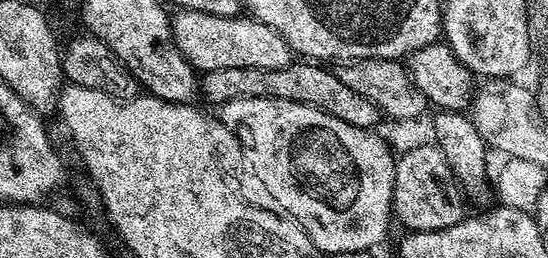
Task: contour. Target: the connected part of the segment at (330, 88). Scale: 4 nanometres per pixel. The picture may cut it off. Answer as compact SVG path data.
M292 62L277 70L237 66L229 66L225 70L209 70L202 73L199 92L212 106L224 104L233 98L277 98L312 104L314 108L320 108L341 118L341 122L349 122L349 126L369 129L376 127L375 123L381 120L381 113L376 104L365 98L365 94L357 94L357 90L345 86L345 82L341 82L341 78L337 78L330 67L320 66L315 62L299 63L303 64Z

